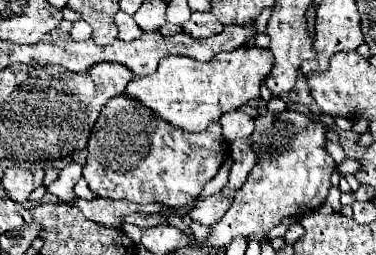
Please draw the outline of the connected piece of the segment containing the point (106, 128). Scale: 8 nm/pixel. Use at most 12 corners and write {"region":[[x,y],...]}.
{"region":[[128,93],[102,107],[98,197],[192,209],[230,149]]}

